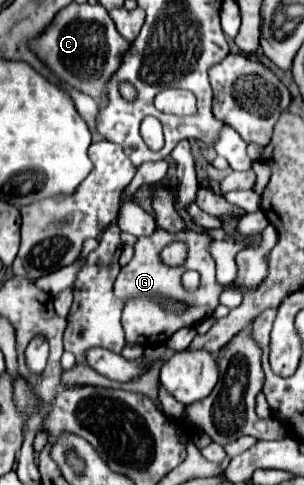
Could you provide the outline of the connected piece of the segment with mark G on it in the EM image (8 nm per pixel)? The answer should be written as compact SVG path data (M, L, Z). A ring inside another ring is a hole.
M154 231L150 237L140 237L138 243L134 245L134 257L132 261L122 267L116 283L114 283L114 295L118 299L130 299L126 301L122 309L122 327L126 333L126 343L136 343L136 345L158 345L166 343L170 335L174 335L182 327L194 327L198 321L210 317L218 305L218 297L222 293L222 285L216 283L214 277L214 259L208 253L208 243L212 241L210 235L196 233L196 231L184 231L182 235L166 235L166 231ZM182 241L188 247L186 261L178 265L176 269L166 269L164 261L160 259L160 253L166 245ZM186 269L196 269L202 275L200 289L194 293L186 293L180 283L180 275ZM172 299L174 303L186 305L184 311L168 311L162 301Z

